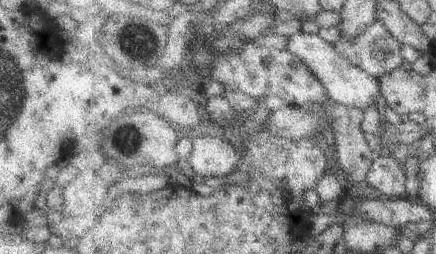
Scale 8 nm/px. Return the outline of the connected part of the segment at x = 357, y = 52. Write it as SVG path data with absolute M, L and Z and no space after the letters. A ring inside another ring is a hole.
M375 21L367 25L367 29L361 31L359 37L355 39L340 39L335 43L335 49L349 59L355 66L361 67L373 77L380 79L387 73L392 73L395 69L407 66L404 59L403 49L405 45L394 37L394 34L387 29L383 21ZM385 40L385 46L390 49L390 54L383 59L379 59L377 51L377 41Z

